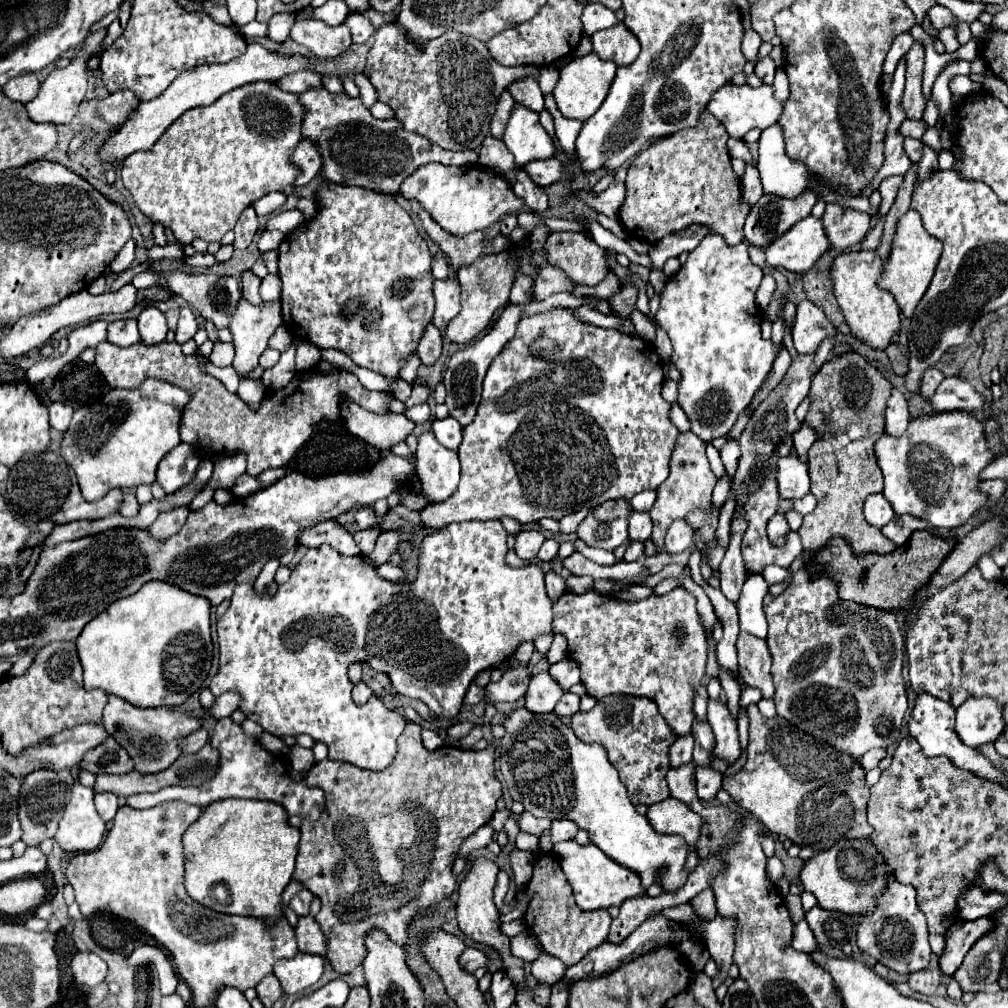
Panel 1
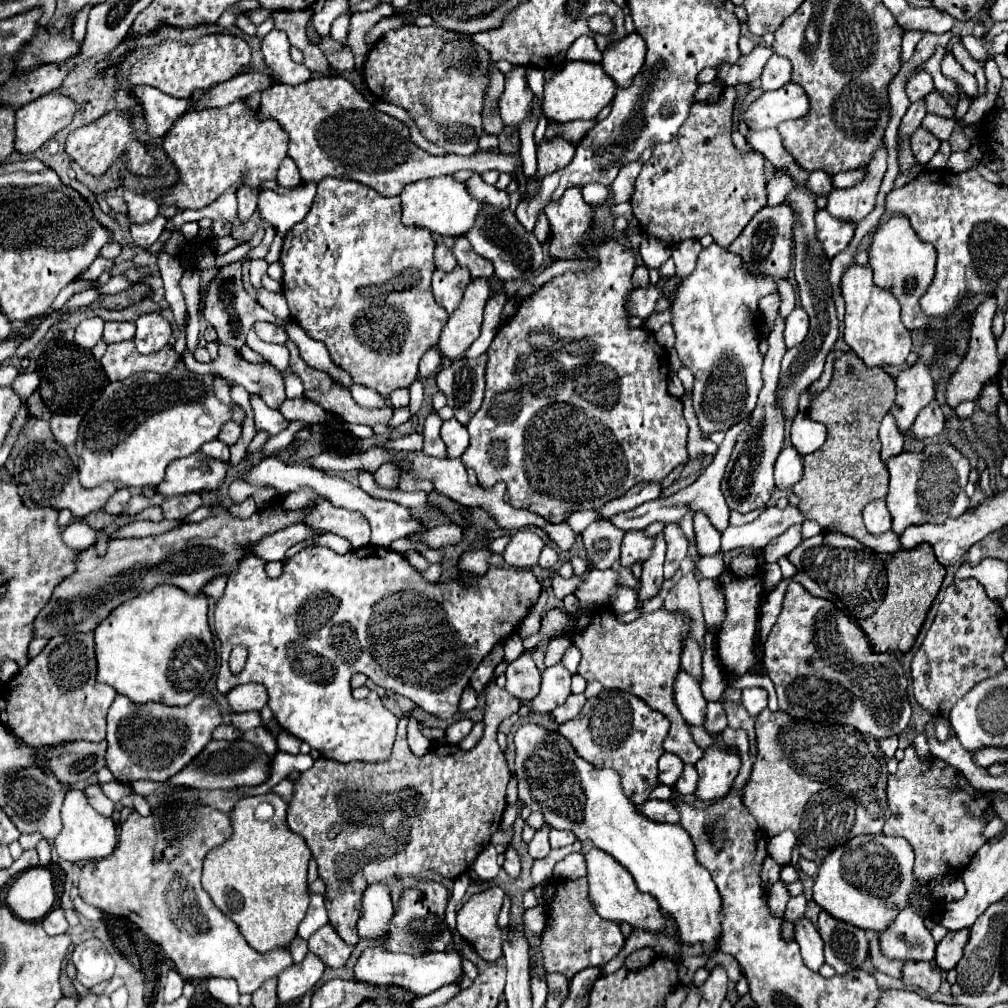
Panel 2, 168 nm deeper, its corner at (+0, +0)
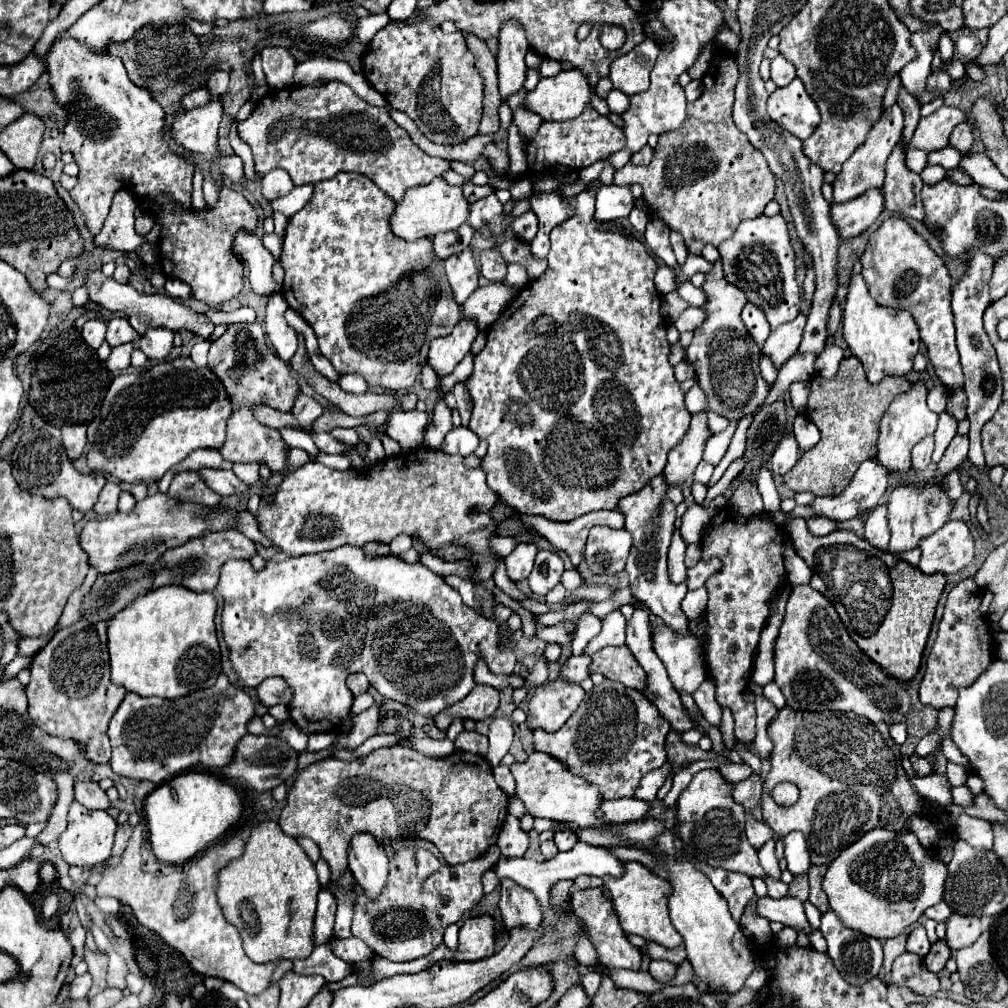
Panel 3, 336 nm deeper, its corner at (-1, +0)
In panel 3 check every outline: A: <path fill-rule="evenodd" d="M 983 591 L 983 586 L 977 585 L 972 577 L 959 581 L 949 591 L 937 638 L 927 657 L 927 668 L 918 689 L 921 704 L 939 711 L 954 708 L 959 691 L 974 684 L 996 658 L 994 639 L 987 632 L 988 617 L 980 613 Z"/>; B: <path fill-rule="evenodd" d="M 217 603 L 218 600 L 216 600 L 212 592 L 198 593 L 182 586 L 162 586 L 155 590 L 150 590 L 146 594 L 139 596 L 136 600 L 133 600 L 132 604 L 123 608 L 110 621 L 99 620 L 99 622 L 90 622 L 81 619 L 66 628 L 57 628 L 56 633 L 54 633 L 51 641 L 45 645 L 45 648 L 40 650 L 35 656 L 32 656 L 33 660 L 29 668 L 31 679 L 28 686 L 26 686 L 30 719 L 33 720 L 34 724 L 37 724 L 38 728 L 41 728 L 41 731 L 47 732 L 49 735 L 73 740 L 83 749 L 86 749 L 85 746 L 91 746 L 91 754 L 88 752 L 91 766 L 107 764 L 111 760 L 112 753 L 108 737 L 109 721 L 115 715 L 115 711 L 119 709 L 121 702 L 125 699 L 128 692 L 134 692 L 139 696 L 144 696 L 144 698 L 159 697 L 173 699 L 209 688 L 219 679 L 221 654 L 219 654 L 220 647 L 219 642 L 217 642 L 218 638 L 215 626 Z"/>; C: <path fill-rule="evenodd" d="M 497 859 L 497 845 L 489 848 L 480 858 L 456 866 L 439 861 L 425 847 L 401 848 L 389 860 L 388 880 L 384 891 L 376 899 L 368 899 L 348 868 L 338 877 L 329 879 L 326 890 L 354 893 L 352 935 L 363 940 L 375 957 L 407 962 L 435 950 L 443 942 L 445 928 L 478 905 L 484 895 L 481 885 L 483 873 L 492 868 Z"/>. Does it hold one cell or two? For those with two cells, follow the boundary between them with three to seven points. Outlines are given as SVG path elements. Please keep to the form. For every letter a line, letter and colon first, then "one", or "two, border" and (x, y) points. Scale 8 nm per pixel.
A: one
B: two, border (108, 621), (107, 650), (109, 654), (109, 678), (114, 683), (122, 685), (128, 691)
C: one

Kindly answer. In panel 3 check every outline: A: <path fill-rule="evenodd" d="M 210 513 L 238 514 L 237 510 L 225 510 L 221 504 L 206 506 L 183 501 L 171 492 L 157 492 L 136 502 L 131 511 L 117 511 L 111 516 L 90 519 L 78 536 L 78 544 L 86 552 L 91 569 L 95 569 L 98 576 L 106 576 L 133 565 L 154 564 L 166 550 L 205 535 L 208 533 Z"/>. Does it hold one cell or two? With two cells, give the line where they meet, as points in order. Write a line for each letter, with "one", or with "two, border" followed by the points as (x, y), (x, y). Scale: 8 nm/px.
A: one

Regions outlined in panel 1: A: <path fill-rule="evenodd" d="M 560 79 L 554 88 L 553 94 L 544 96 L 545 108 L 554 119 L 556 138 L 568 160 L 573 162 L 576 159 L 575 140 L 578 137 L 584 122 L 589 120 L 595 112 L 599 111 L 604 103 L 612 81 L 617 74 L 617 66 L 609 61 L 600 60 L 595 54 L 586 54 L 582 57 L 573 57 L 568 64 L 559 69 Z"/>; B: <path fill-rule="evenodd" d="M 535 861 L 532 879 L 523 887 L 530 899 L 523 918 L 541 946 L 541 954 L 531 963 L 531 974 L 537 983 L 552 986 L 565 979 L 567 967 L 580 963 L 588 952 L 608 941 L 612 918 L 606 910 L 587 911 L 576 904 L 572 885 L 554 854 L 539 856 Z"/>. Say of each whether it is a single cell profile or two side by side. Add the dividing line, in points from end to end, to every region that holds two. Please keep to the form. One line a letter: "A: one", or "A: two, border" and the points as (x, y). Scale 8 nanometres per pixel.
A: two, border (553, 94), (552, 97), (557, 109), (565, 117), (580, 119), (583, 122)
B: two, border (541, 951), (557, 958), (566, 967)

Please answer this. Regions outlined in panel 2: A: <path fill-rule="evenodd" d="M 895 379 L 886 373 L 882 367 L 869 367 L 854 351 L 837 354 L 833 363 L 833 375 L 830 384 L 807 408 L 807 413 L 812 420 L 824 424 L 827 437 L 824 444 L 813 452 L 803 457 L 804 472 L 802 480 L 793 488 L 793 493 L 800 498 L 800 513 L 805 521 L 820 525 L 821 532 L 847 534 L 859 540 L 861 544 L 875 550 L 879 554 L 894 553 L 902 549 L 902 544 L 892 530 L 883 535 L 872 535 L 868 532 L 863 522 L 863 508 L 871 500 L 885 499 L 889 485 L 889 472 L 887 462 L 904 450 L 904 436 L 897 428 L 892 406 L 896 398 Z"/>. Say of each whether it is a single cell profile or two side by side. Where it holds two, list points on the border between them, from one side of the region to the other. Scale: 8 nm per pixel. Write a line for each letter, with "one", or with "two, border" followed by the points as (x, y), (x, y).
A: two, border (890, 411), (881, 419), (878, 426), (880, 458), (886, 465)

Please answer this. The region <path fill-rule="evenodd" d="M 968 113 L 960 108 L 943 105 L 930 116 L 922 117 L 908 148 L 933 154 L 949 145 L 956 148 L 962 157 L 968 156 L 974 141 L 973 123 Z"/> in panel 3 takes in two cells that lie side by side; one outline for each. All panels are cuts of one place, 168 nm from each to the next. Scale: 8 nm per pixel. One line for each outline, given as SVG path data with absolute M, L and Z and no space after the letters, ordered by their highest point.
M943 105L930 116L922 117L908 148L920 149L931 154L946 148L953 129L968 122L968 113L969 111L960 108Z
M970 120L959 124L953 129L950 134L950 139L948 140L948 145L953 146L959 151L962 157L968 156L971 153L971 148L973 146L974 134L972 131L973 123Z

